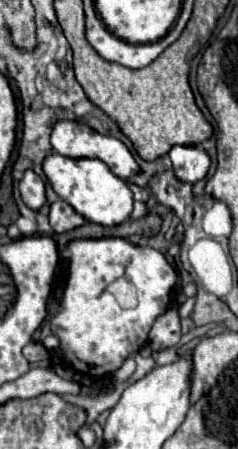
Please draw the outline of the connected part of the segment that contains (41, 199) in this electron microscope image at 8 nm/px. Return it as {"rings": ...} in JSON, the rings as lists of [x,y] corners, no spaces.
{"rings":[[[32,169],[24,171],[24,177],[20,181],[20,195],[22,195],[22,201],[34,211],[38,211],[46,203],[44,183]]]}

